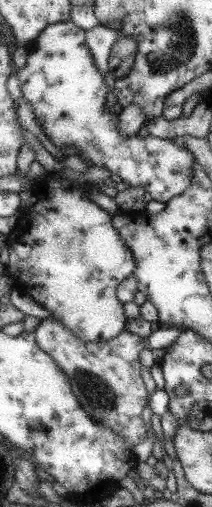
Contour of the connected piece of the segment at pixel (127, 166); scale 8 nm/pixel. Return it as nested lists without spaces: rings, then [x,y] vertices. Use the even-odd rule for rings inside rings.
[[[72,21],[56,22],[47,26],[27,48],[26,65],[24,68],[17,68],[16,74],[20,80],[22,98],[32,106],[36,121],[56,147],[77,147],[76,156],[87,157],[92,166],[106,166],[111,174],[120,176],[126,187],[142,186],[158,202],[167,203],[172,197],[184,193],[192,184],[192,166],[196,160],[186,146],[176,146],[172,139],[150,135],[141,138],[134,134],[126,140],[120,136],[119,116],[106,108],[108,84],[104,82],[104,74],[92,58],[91,50],[87,46],[87,32],[83,27],[76,26]]]

